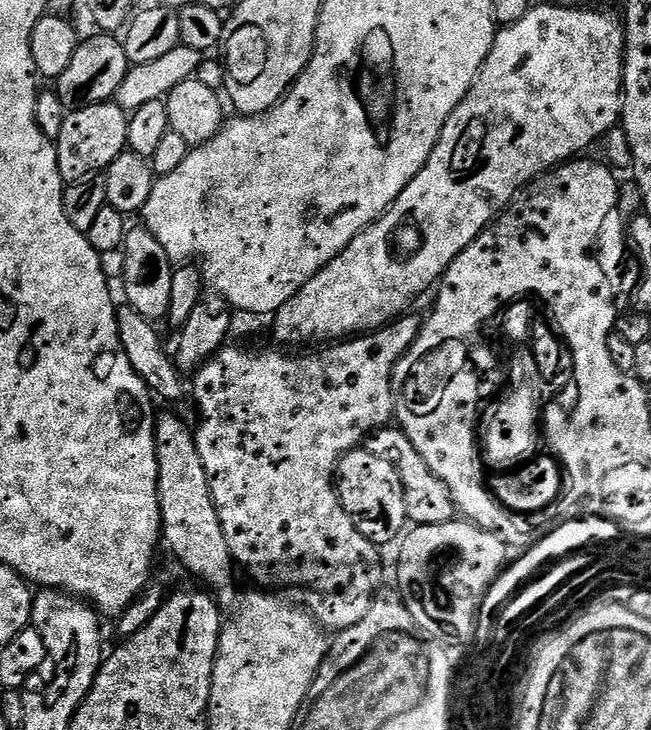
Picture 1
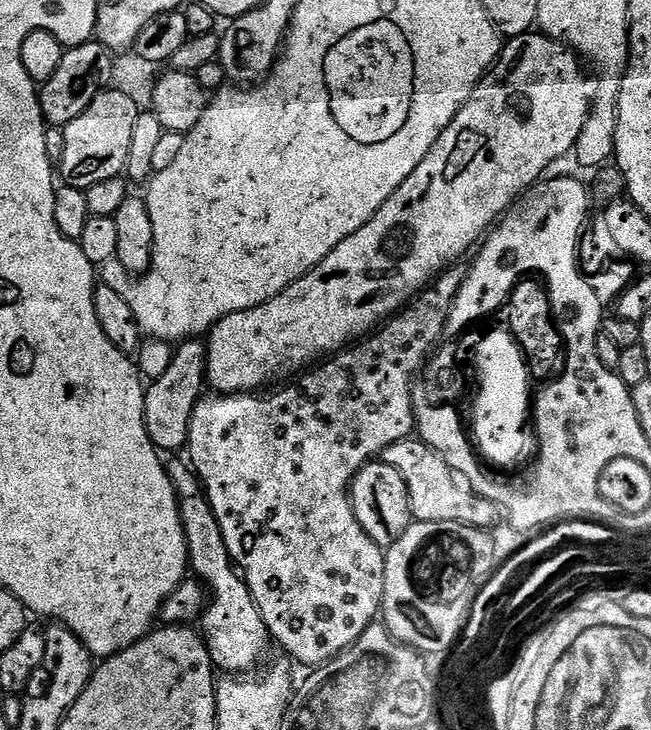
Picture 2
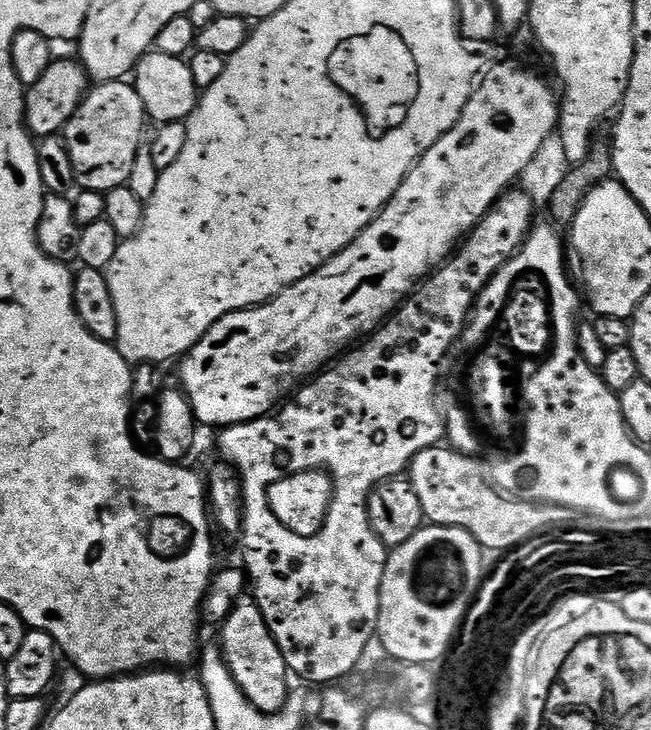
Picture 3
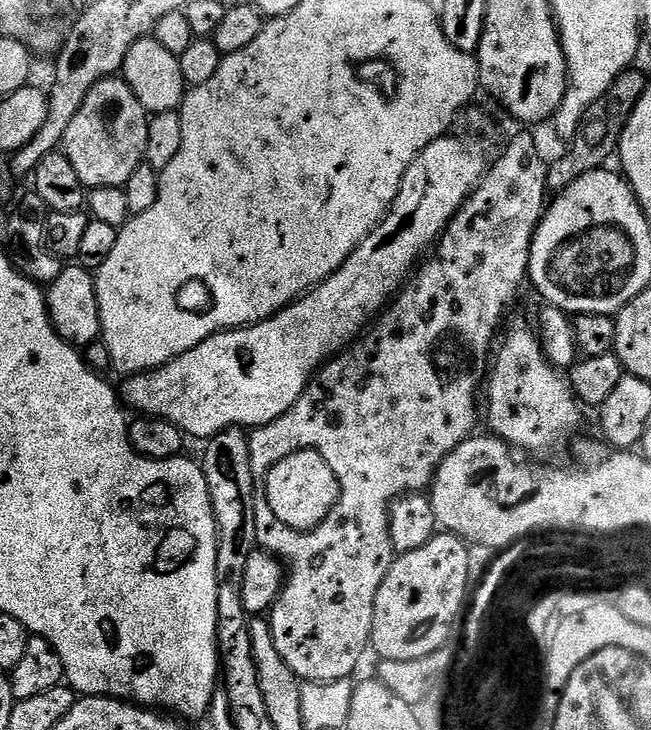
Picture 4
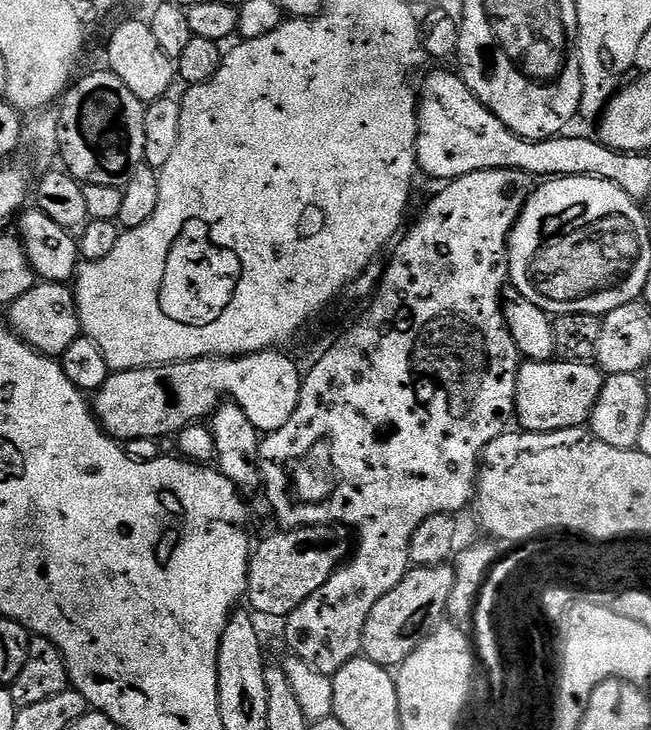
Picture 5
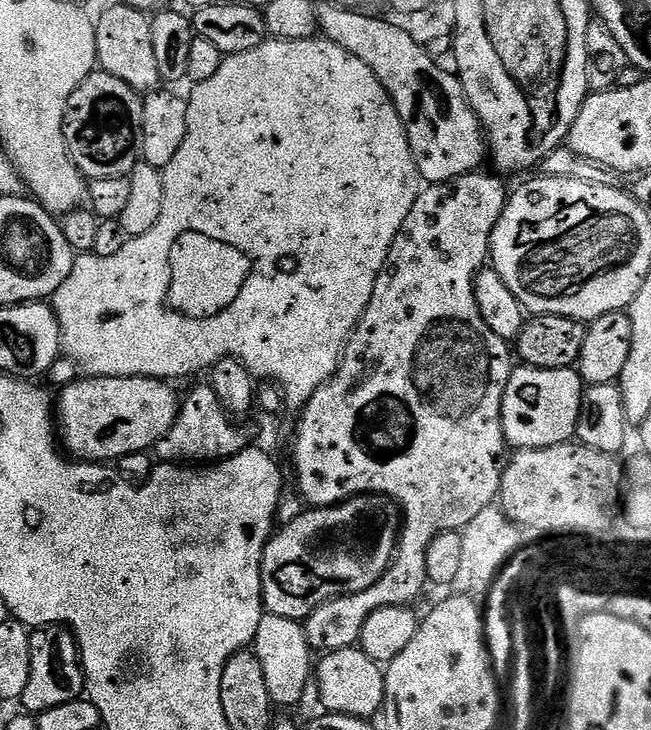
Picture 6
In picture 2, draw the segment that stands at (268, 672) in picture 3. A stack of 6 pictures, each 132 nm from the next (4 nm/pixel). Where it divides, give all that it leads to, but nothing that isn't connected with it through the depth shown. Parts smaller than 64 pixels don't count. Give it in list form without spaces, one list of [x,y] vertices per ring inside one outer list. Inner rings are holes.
[[[178,458],[169,459],[166,467],[180,503],[182,530],[188,543],[188,562],[191,571],[202,578],[210,593],[202,617],[202,635],[204,643],[208,645],[213,669],[220,671],[221,668],[224,674],[251,673],[248,671],[258,667],[260,659],[268,652],[268,627],[266,622],[262,622],[262,614],[250,594],[248,583],[232,563],[232,556],[226,550],[218,518],[214,518],[214,510],[210,506],[204,485],[196,475],[196,469],[183,459],[174,459]]]

